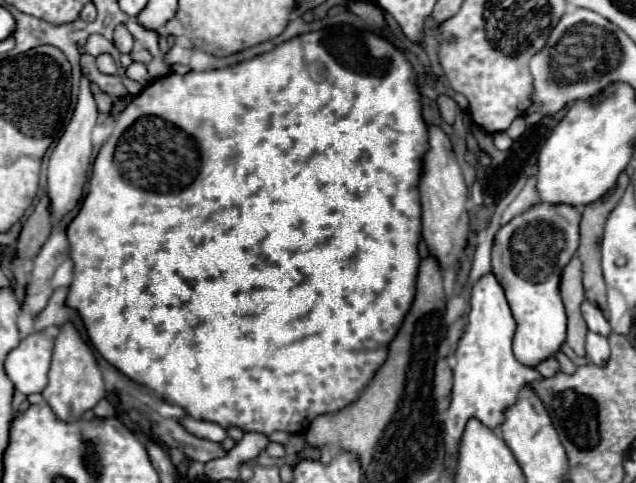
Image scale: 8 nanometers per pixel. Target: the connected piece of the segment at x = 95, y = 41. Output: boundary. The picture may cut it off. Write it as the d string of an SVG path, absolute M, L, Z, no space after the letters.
M94 33L94 35L88 37L84 49L86 49L86 53L90 53L90 55L94 55L94 57L98 57L98 55L102 55L102 53L110 53L116 61L120 59L120 53L118 53L118 49L114 47L114 43L108 41L104 35L98 35L98 33Z

